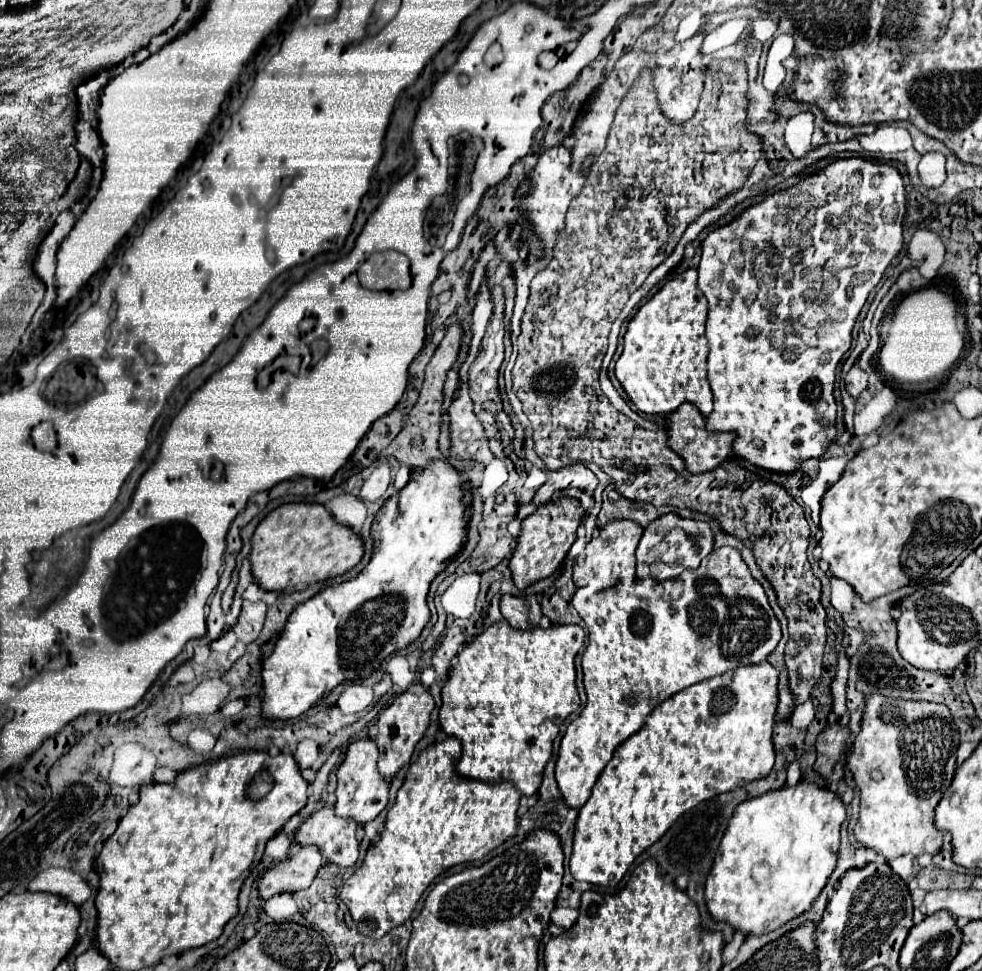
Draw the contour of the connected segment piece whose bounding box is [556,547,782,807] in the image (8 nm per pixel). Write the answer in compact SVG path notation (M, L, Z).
M720 547L702 559L698 569L690 569L670 581L630 581L628 585L604 589L586 597L584 587L572 599L574 609L588 629L588 647L582 655L584 687L588 703L568 725L556 761L556 781L570 807L582 807L602 769L612 759L614 749L644 725L644 717L670 695L740 665L764 661L780 641L780 621L776 619L762 585L750 575L748 565L734 547Z

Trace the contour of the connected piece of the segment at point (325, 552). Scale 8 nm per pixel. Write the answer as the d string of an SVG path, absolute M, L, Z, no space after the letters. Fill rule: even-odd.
M288 503L266 515L252 535L252 575L266 591L326 581L356 567L364 555L362 539L344 525L338 525L324 505Z

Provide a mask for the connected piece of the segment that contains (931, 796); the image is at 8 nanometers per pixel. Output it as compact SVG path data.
M872 695L866 701L862 731L854 739L854 753L848 757L848 767L854 773L862 797L860 817L854 827L854 835L860 845L874 849L888 861L902 855L934 855L942 849L944 833L934 827L934 809L954 779L958 743L958 727L944 705L904 701L884 695Z

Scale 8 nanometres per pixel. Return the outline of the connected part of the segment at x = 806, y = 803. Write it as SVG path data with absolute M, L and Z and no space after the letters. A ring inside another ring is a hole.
M806 781L746 799L732 815L718 849L718 857L706 879L704 895L710 915L718 921L728 921L736 931L744 931L746 935L762 935L804 913L836 867L840 825L844 819L846 807L840 795Z

